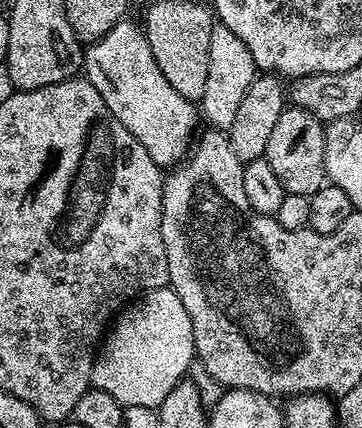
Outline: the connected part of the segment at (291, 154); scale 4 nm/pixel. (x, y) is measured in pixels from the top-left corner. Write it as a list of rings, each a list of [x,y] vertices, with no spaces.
[[[293,105],[282,112],[280,121],[276,121],[271,135],[268,137],[265,159],[272,165],[276,178],[288,195],[314,195],[327,182],[326,165],[324,163],[324,145],[326,144],[326,128],[323,120]]]

